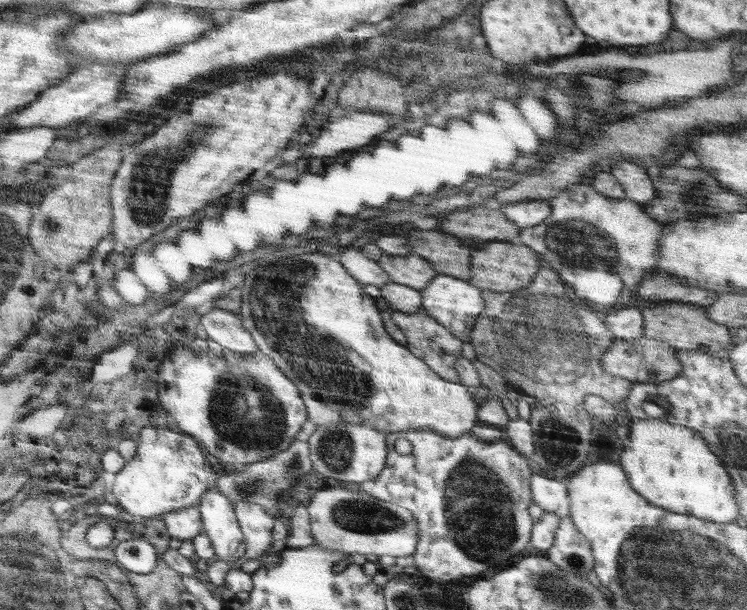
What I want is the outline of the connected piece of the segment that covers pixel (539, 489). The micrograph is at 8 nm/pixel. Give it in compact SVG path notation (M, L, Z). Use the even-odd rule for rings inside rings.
M534 474L530 482L532 501L544 511L554 512L558 517L568 517L570 510L570 497L568 488L560 480L550 480L546 476Z

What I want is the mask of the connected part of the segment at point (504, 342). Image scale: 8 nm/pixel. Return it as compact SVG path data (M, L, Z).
M547 264L540 266L540 270L526 288L508 294L483 289L482 299L484 310L477 316L470 334L470 343L474 347L476 358L504 377L507 385L522 392L524 400L530 406L540 404L550 410L551 405L557 402L570 409L583 408L586 396L591 395L600 396L610 405L616 405L629 396L634 382L612 376L598 365L600 356L616 339L602 321L604 312L592 312L587 307L588 304L574 304L574 296L570 296L568 284Z

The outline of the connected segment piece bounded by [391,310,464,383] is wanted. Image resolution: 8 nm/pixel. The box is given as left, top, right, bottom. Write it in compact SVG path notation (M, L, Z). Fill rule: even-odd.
M394 310L391 314L392 320L398 328L406 335L406 348L426 363L438 376L452 383L459 383L458 372L455 362L462 356L462 340L454 336L448 328L440 324L436 319L424 312L405 313Z

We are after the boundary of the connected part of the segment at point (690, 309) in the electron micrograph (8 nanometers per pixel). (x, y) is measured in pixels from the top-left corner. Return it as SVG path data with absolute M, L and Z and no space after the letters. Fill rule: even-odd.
M662 302L654 306L642 308L644 319L643 336L667 342L675 349L689 351L716 352L729 348L731 341L730 330L726 325L718 324L706 315L706 308L690 303Z

